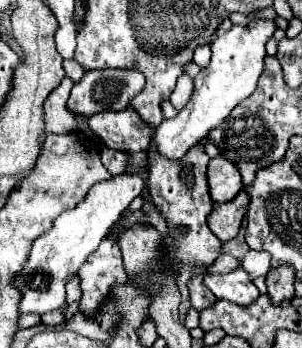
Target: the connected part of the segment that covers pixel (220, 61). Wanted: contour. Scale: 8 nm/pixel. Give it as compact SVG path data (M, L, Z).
M255 17L247 25L233 25L223 37L217 37L211 43L211 63L194 78L193 97L189 103L179 111L179 115L171 121L163 121L161 127L155 131L155 141L161 155L181 159L189 147L199 143L207 137L209 131L219 127L225 117L243 101L247 99L263 73L263 59L265 59L265 43L277 31L275 19Z

